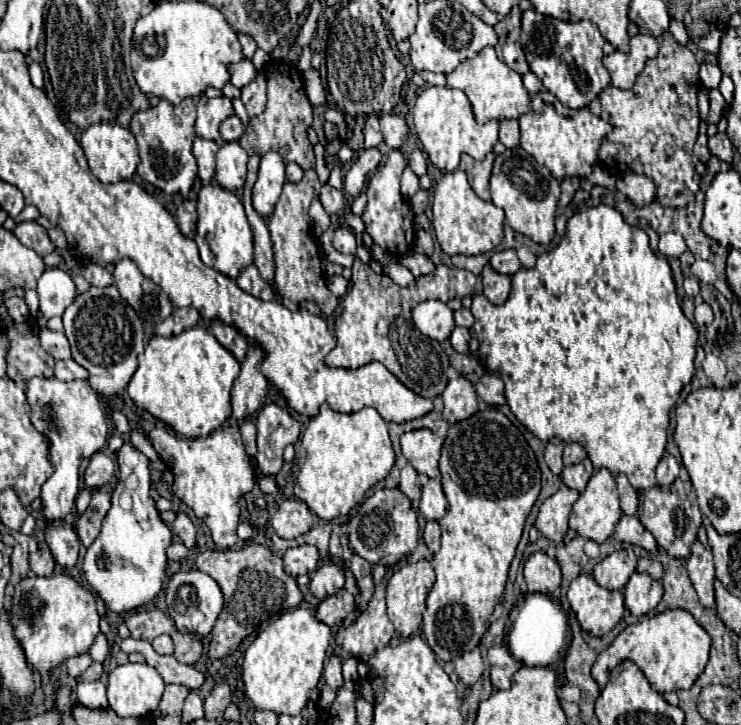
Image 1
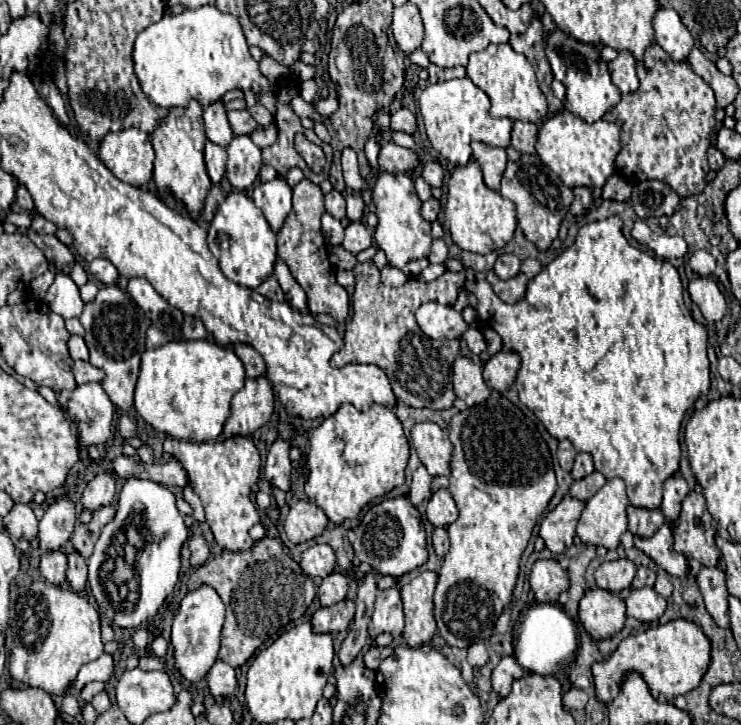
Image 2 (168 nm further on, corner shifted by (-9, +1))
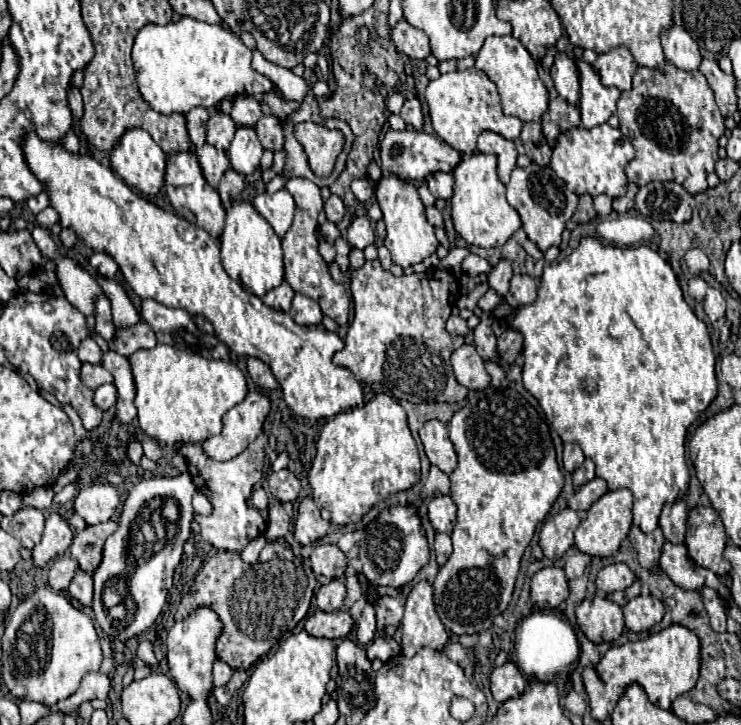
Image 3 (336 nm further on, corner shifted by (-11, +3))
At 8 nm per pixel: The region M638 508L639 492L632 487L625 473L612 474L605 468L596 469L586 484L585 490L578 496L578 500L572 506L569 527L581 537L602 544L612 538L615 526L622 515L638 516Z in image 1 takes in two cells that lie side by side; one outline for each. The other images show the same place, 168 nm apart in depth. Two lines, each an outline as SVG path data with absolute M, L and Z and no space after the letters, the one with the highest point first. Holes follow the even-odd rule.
M605 468L596 469L586 484L585 490L578 496L578 500L572 506L569 527L581 537L602 544L612 538L615 526L622 515L623 511L620 508L619 493L614 474Z
M615 473L615 482L620 499L620 508L623 514L629 516L638 516L639 492L632 487L630 481L626 478L625 473Z

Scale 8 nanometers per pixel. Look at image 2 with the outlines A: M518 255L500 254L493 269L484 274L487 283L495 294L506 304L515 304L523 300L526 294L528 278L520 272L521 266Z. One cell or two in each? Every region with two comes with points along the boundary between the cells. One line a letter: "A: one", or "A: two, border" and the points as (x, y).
A: two, border (492, 269), (502, 279), (508, 279), (520, 273)

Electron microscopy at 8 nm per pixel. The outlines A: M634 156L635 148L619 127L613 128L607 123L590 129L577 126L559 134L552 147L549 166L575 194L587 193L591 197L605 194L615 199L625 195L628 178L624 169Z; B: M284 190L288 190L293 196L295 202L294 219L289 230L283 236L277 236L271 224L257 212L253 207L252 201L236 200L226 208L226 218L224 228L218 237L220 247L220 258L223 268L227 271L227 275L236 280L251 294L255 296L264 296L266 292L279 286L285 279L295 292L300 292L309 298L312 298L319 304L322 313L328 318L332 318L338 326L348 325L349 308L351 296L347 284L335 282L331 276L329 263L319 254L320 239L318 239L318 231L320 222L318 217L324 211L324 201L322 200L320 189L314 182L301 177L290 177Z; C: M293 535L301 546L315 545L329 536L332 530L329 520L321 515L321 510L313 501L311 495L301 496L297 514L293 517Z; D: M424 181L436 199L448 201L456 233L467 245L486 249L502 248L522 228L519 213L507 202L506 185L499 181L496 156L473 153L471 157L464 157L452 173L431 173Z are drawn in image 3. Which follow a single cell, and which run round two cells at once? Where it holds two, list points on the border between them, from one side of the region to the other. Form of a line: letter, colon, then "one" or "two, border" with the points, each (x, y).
A: one
B: two, border (282, 239), (281, 253), (284, 278)
C: one
D: two, border (452, 173), (453, 187), (449, 201)

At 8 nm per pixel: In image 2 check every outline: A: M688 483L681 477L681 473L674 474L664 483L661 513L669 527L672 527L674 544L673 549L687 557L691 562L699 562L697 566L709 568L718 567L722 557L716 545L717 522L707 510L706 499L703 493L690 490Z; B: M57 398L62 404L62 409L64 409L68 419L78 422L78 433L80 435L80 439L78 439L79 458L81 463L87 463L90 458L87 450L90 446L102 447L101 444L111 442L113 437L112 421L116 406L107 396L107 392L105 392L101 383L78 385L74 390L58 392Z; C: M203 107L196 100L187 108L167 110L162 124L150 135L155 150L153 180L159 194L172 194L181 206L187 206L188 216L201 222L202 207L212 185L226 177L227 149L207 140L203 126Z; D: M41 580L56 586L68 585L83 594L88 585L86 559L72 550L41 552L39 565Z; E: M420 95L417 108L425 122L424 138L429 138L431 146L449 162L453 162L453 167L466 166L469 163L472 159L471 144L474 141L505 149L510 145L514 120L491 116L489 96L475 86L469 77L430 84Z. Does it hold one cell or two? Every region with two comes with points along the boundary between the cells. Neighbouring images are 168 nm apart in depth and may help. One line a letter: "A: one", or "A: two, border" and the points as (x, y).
A: two, border (690, 490), (681, 502), (680, 512), (672, 526)
B: one
C: two, border (208, 141), (203, 147), (203, 160), (206, 173), (212, 184)
D: two, border (68, 552), (66, 555), (67, 566), (65, 571), (65, 581), (67, 583)
E: one

